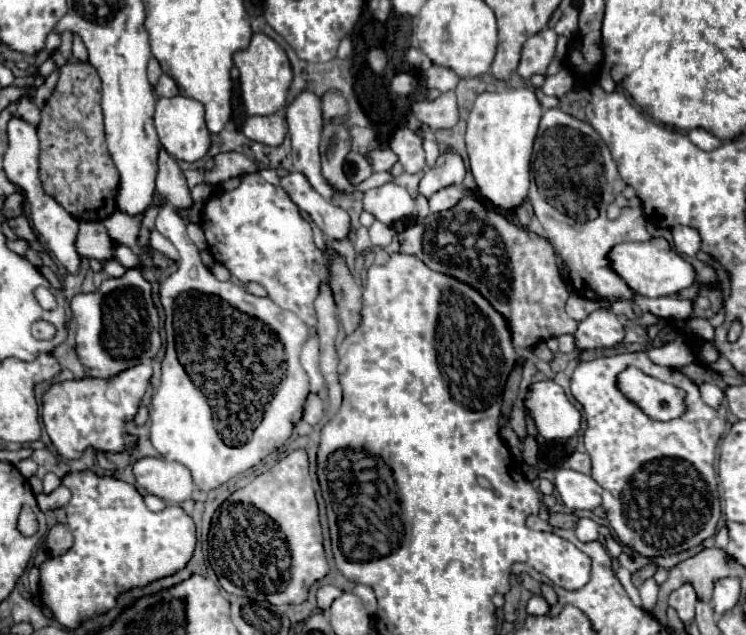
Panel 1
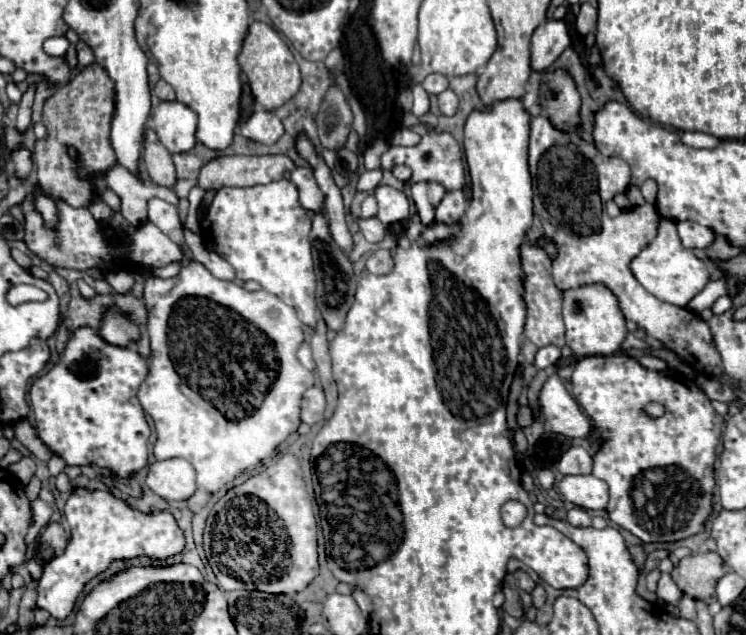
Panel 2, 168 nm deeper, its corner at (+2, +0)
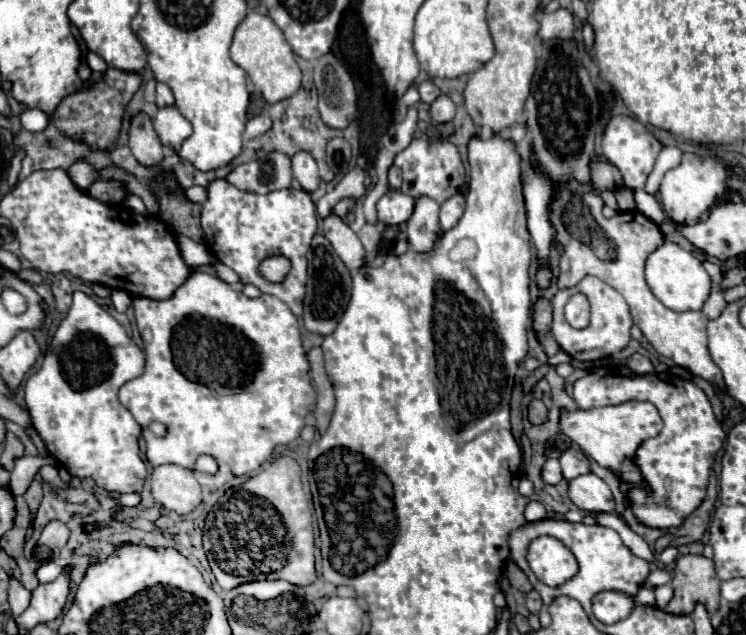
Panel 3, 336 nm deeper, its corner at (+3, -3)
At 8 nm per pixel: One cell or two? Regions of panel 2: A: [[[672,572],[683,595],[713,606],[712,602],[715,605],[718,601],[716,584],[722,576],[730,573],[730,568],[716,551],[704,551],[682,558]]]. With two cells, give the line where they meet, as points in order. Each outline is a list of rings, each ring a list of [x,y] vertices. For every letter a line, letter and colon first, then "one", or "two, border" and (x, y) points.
A: one

